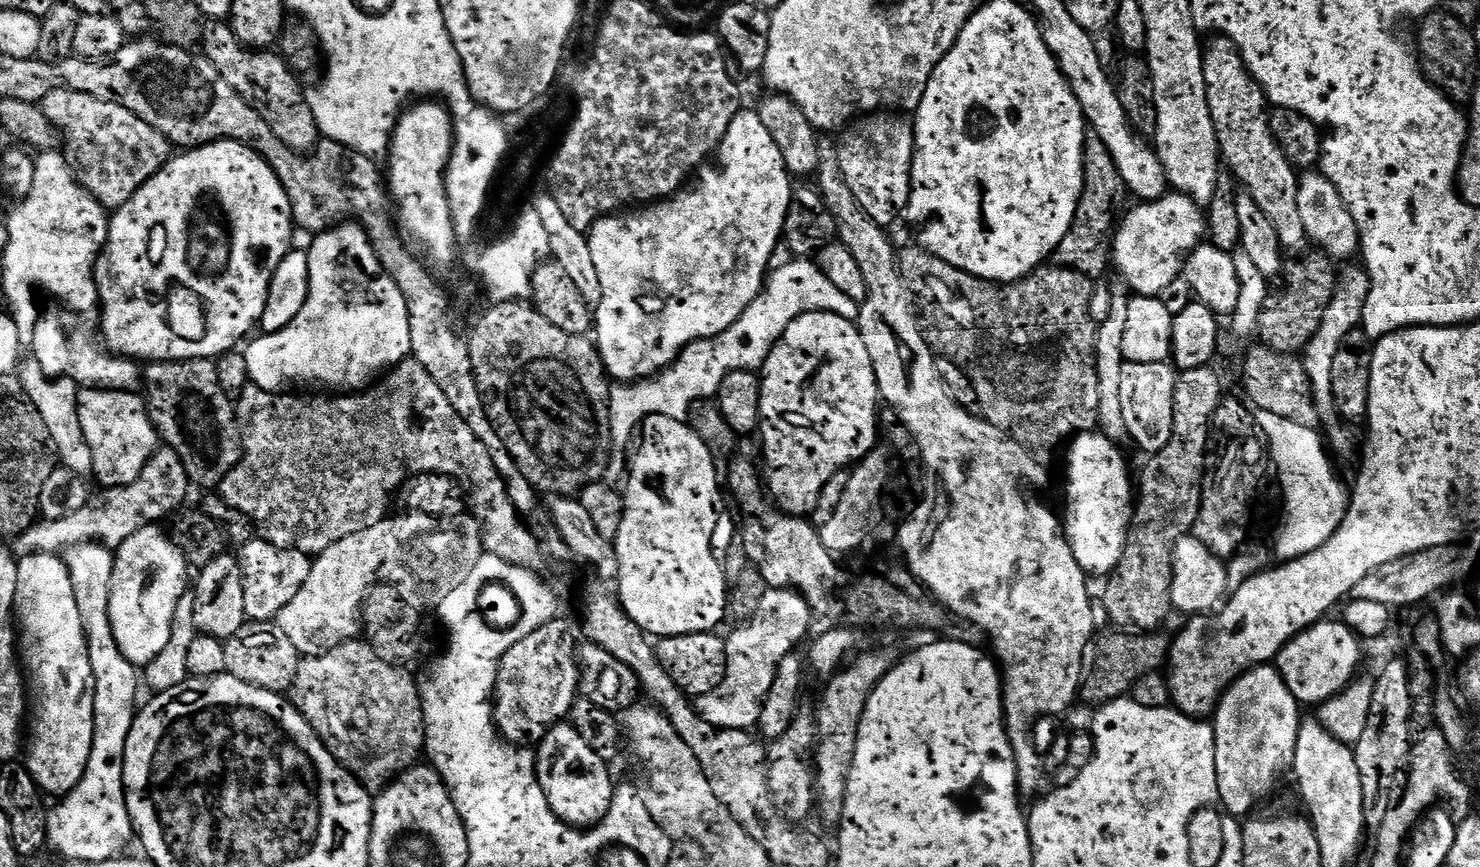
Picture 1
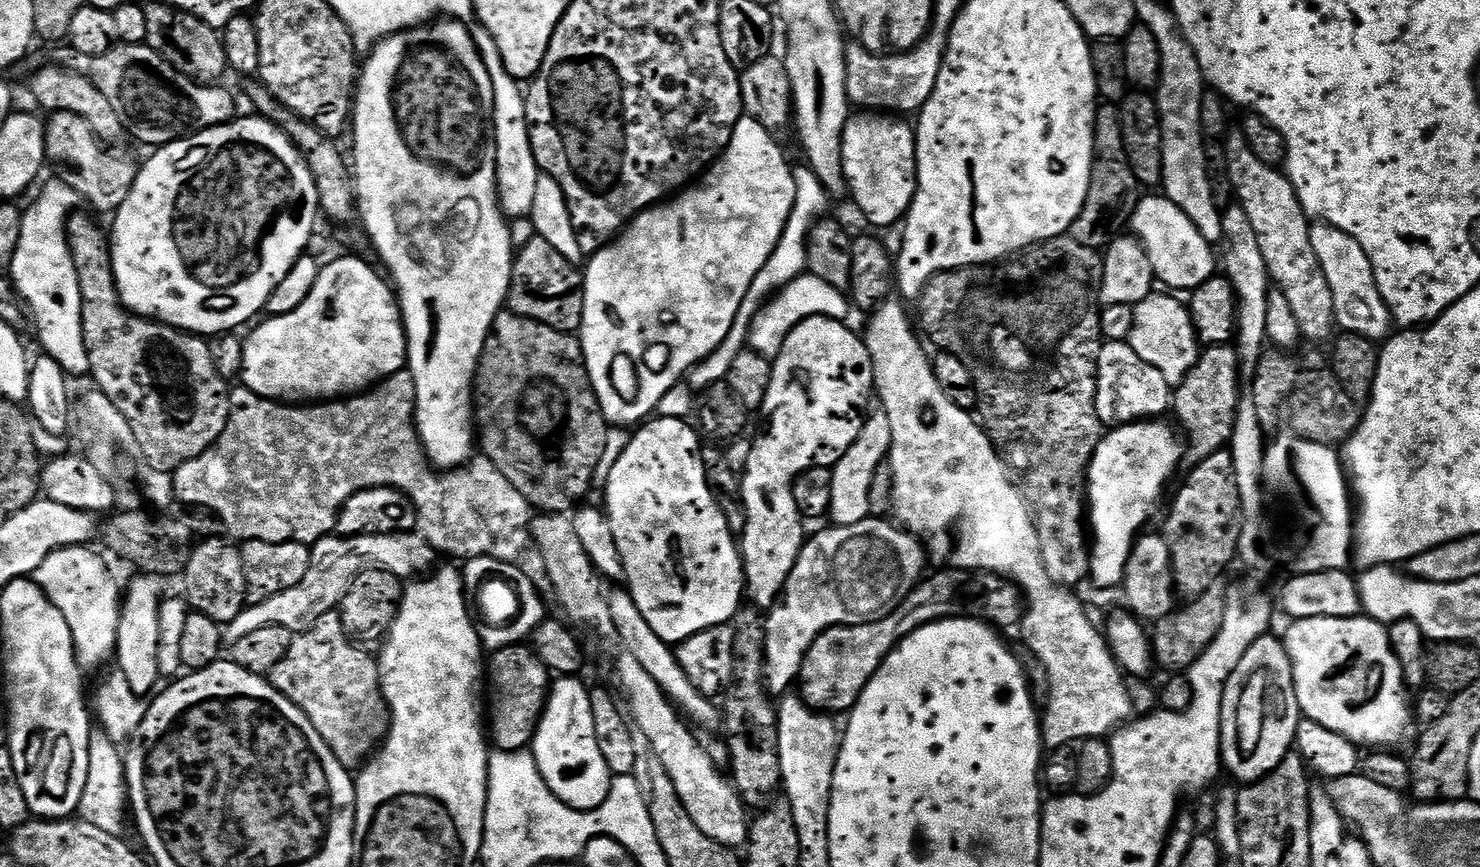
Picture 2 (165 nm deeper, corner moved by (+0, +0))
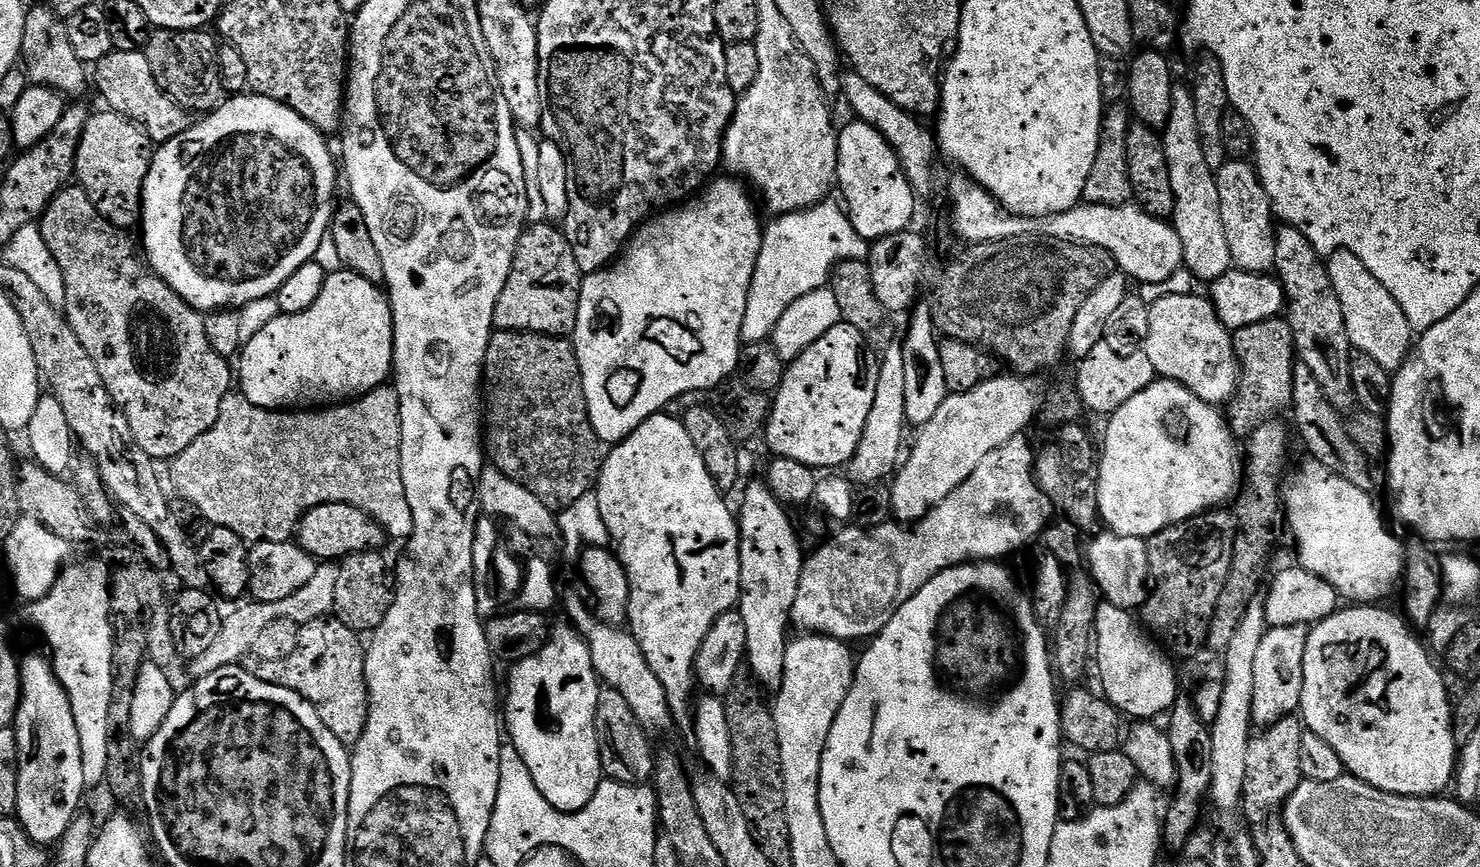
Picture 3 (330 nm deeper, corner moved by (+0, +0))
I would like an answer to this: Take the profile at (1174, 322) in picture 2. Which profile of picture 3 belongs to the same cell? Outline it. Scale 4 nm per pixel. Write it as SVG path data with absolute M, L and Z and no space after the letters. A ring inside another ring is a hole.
M1200 294L1183 296L1163 296L1150 306L1150 334L1142 351L1154 366L1157 377L1173 380L1186 390L1190 390L1202 402L1213 406L1224 406L1235 397L1240 387L1240 363L1236 361L1236 345L1233 333L1218 318L1211 299L1200 297Z

